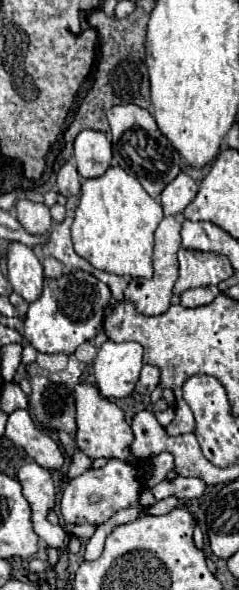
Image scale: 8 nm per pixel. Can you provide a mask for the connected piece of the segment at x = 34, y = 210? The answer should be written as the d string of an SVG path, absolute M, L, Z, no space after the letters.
M27 199L17 201L17 219L25 227L25 231L33 235L43 235L53 225L49 209L43 203L33 203Z

